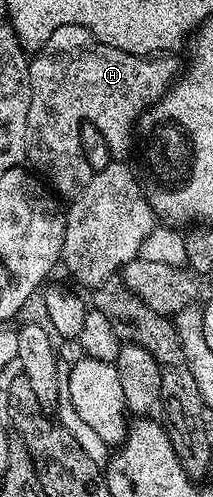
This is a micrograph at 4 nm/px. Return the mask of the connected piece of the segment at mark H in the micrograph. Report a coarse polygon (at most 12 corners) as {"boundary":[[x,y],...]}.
{"boundary":[[60,26],[30,60],[32,122],[82,106],[123,161],[175,53],[134,56]]}

